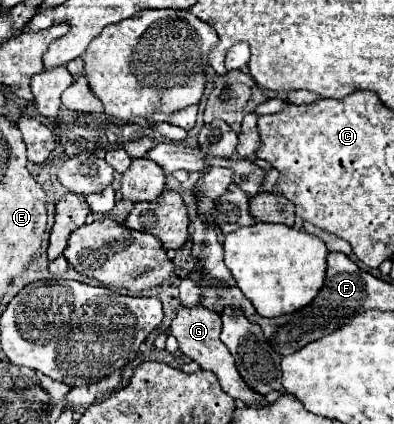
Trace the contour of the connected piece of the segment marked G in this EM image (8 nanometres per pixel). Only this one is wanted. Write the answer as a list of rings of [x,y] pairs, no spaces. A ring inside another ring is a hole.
[[[180,306],[176,312],[176,318],[170,324],[170,334],[178,340],[180,350],[194,362],[200,364],[200,368],[210,370],[218,376],[220,386],[226,394],[230,394],[234,400],[242,400],[244,404],[252,406],[262,406],[264,404],[264,396],[260,396],[256,390],[248,388],[248,384],[244,384],[242,376],[238,374],[236,366],[234,366],[234,358],[228,352],[228,348],[224,348],[222,340],[220,340],[220,328],[222,328],[222,320],[214,310],[208,310],[204,306],[196,306],[196,308],[184,308]]]

